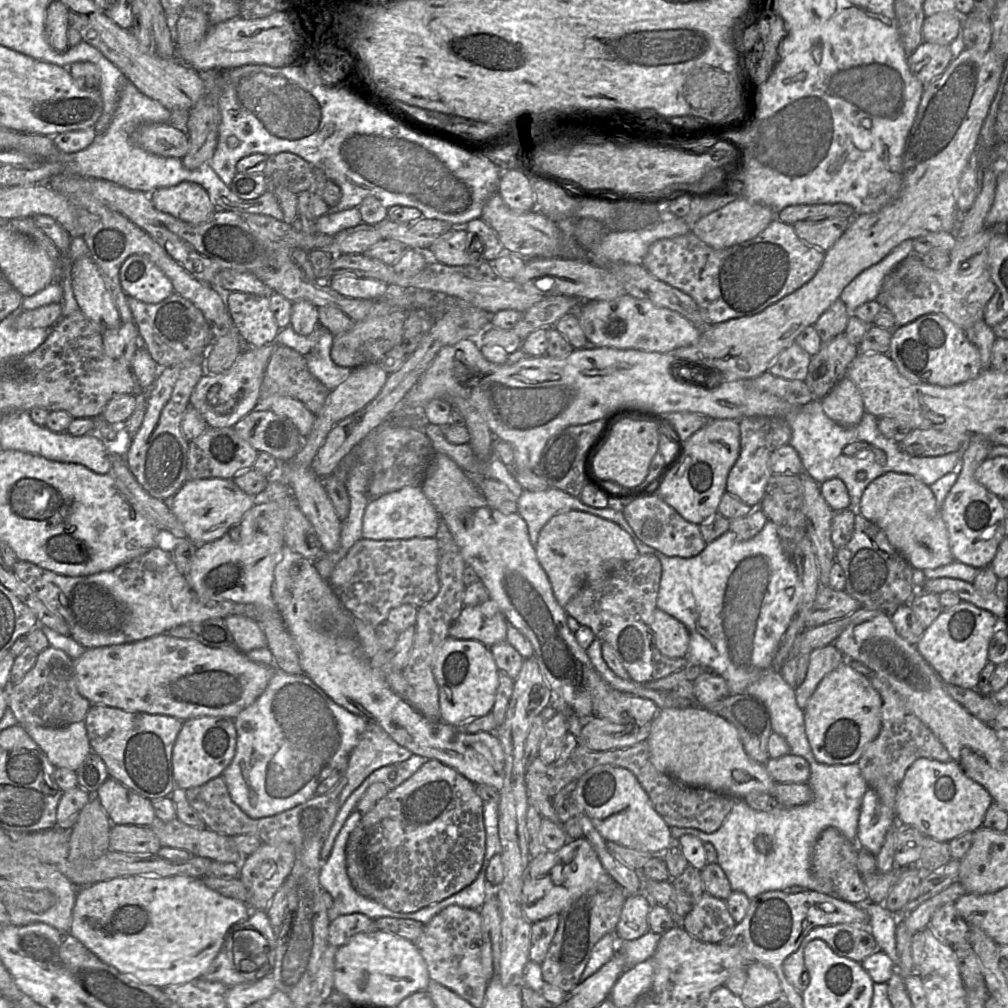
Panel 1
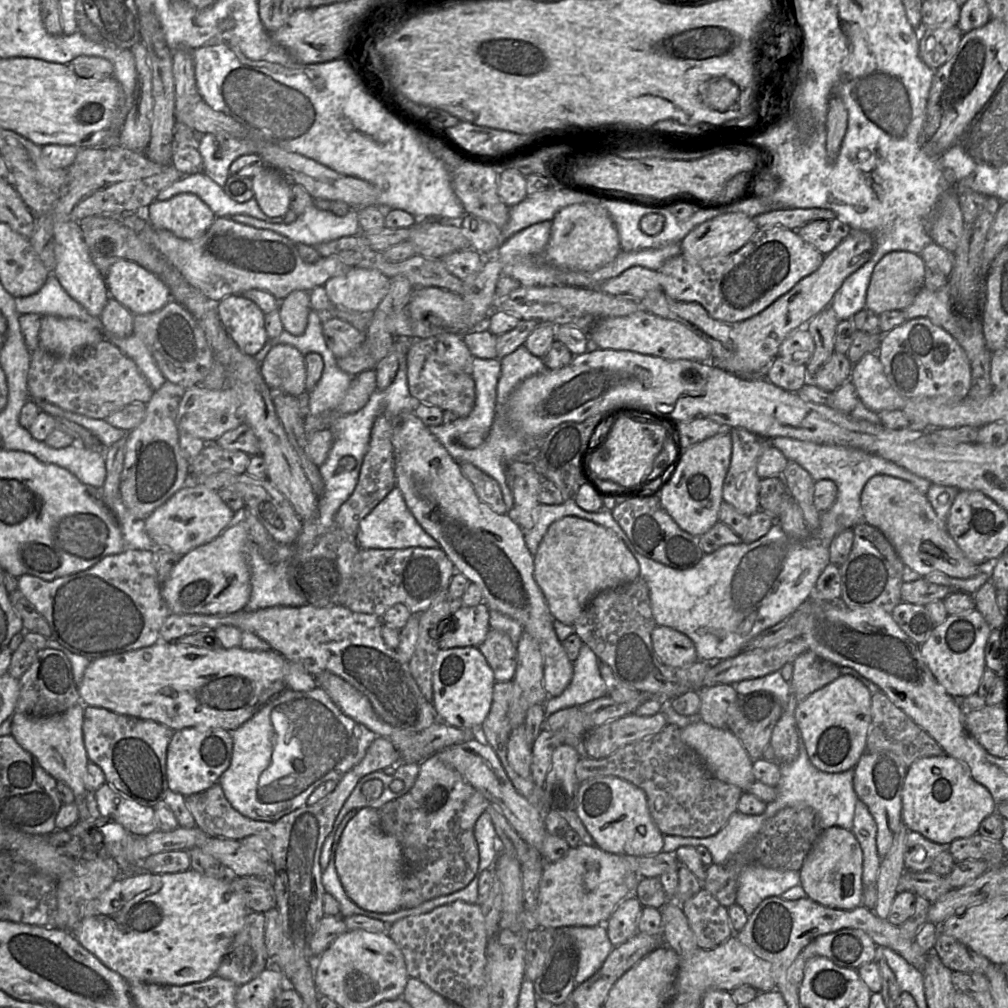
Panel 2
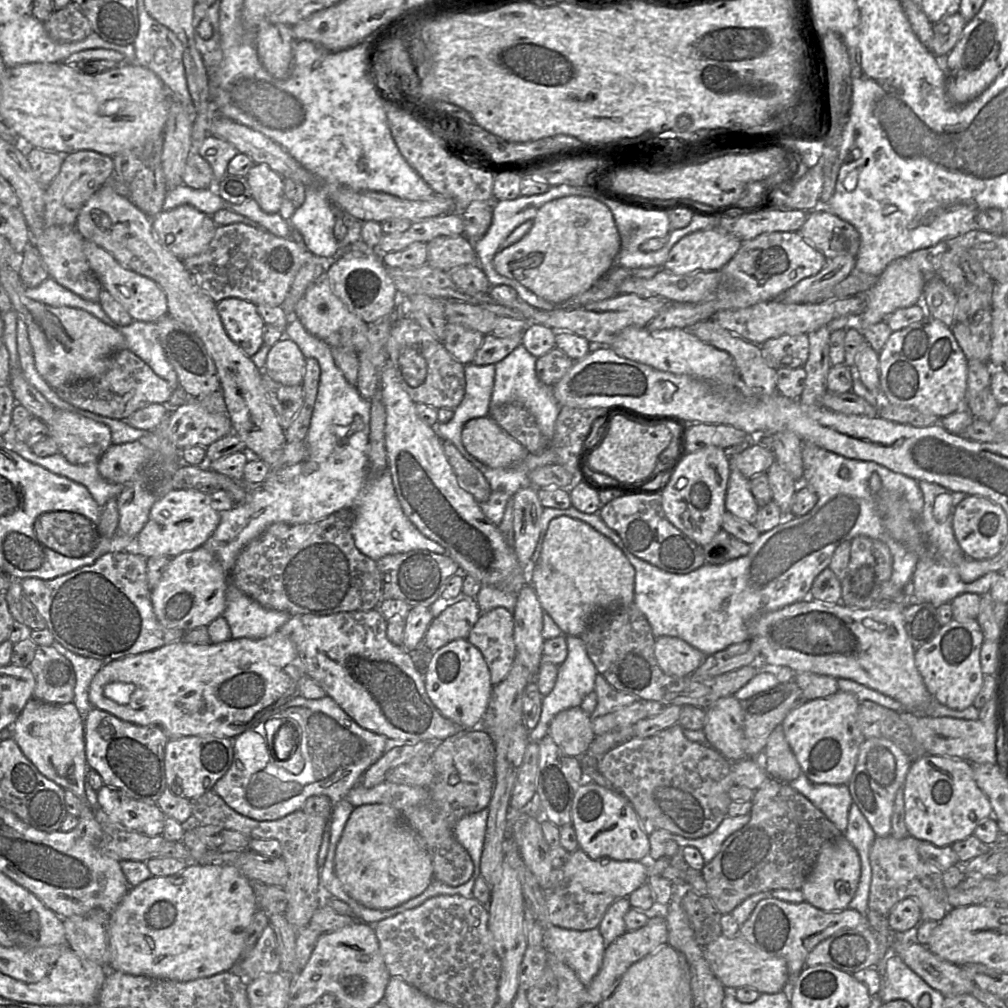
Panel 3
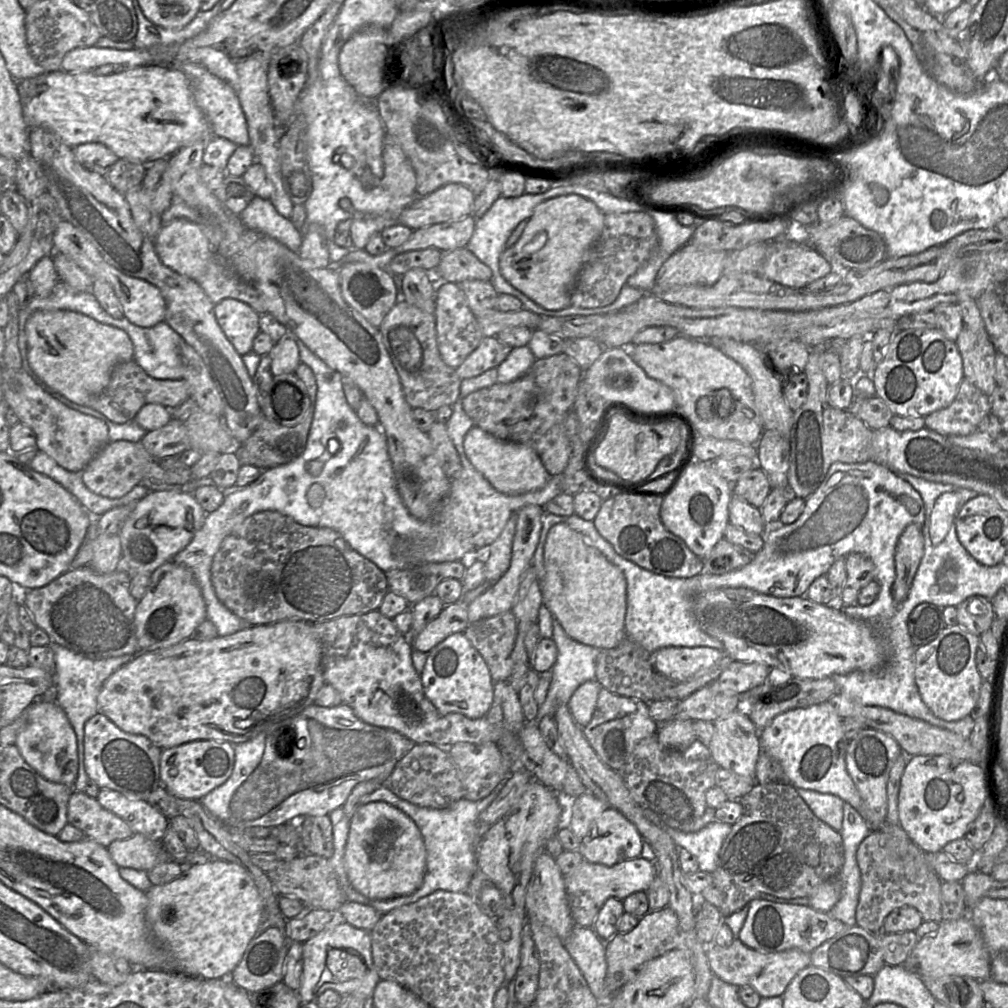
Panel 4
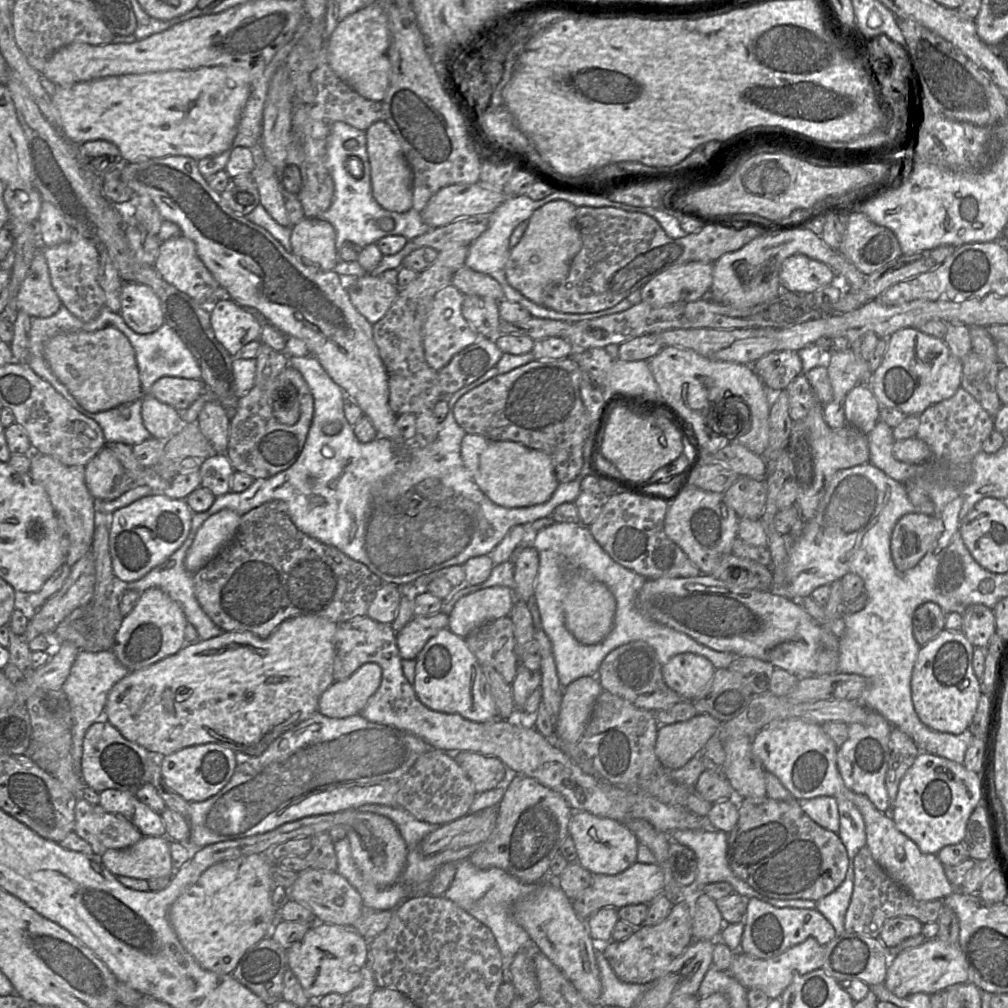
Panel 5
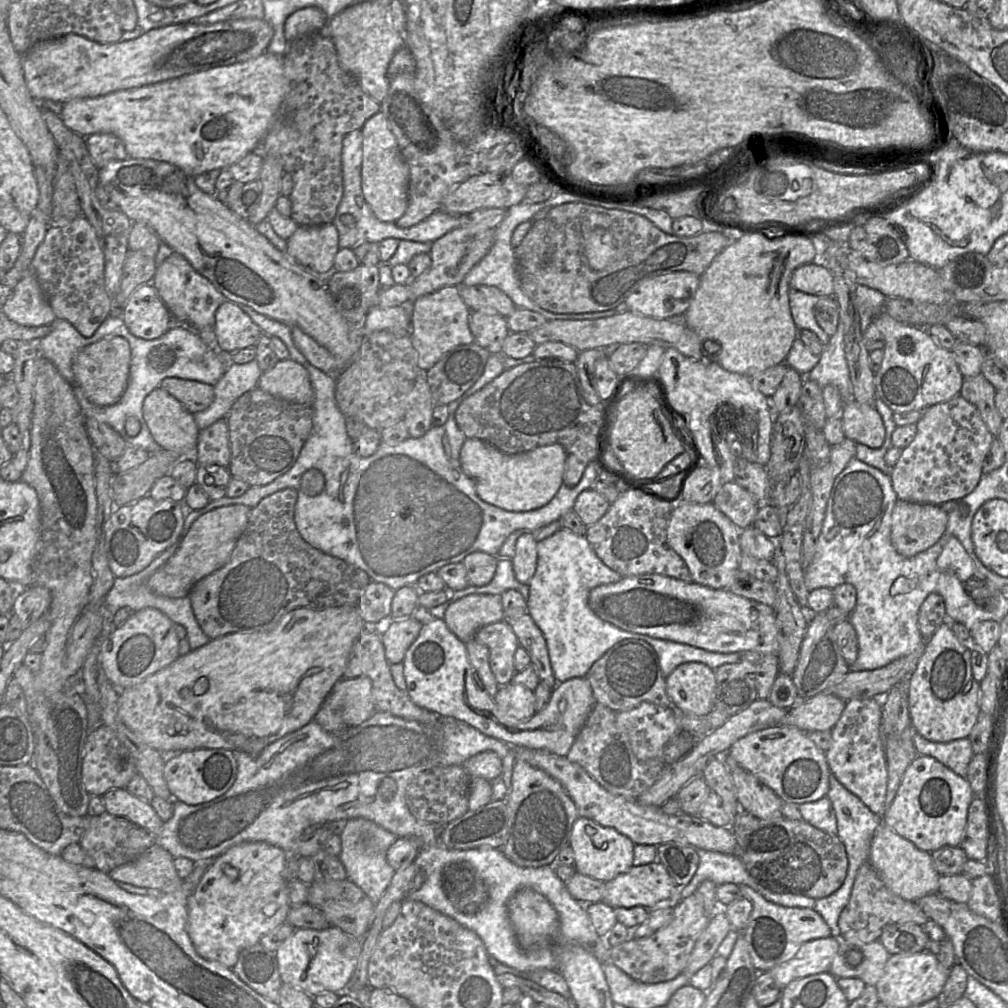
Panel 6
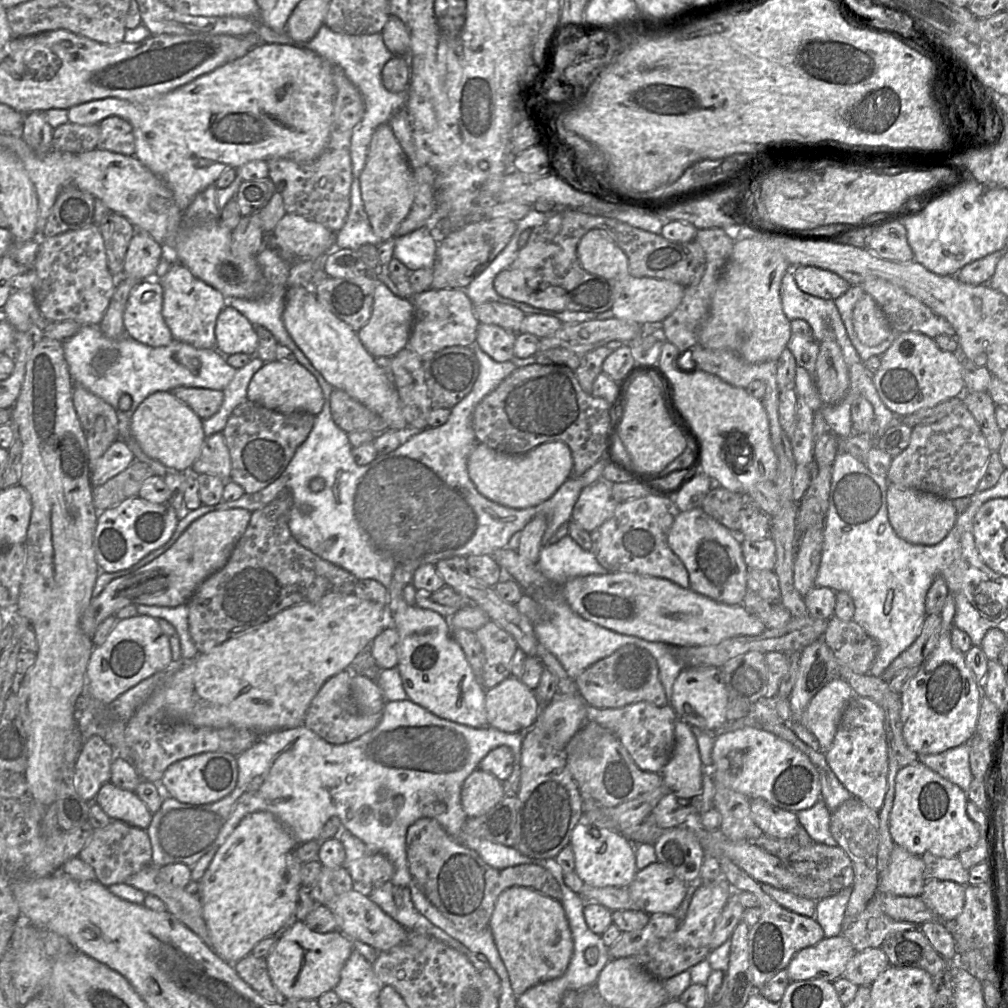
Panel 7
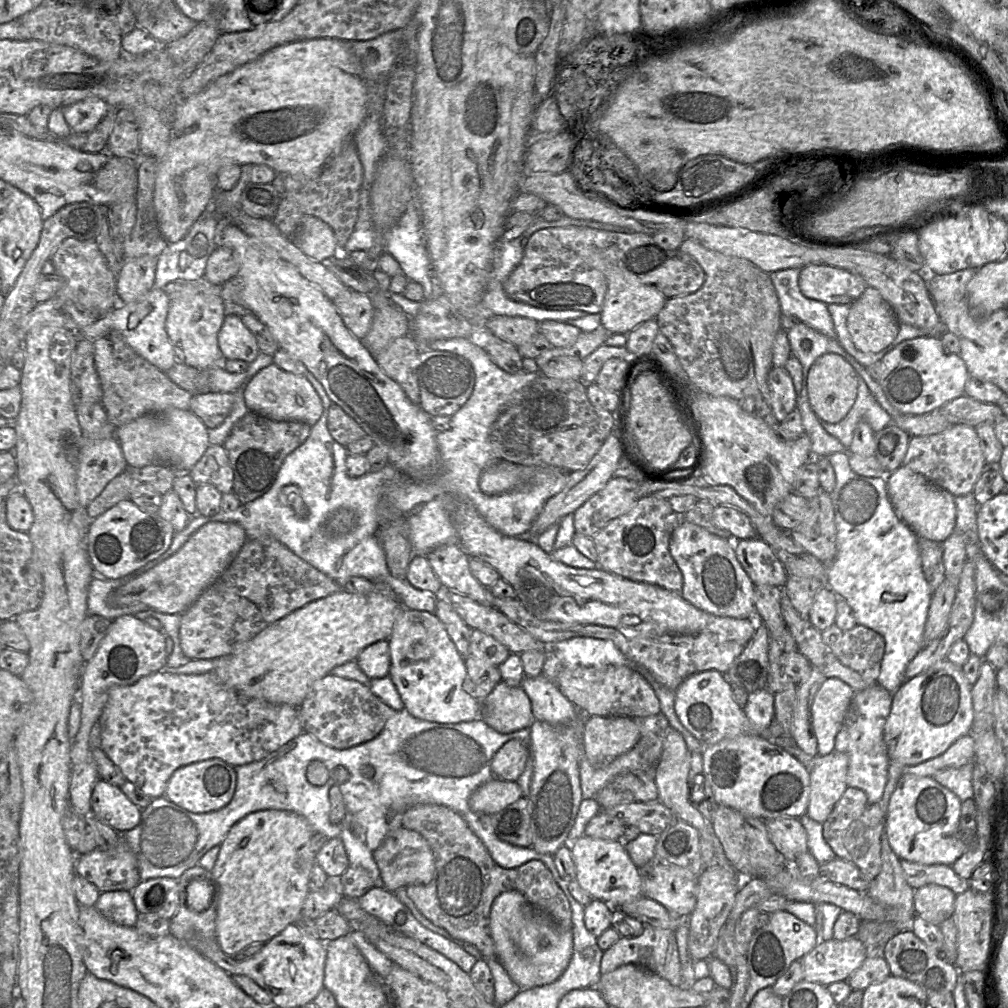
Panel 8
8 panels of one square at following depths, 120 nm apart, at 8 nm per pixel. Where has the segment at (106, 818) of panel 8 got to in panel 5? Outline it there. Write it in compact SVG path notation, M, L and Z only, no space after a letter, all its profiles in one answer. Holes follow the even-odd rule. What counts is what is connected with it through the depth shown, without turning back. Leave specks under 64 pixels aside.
M106 789L99 794L99 805L105 811L125 817L143 836L166 835L161 816L139 801L131 792Z

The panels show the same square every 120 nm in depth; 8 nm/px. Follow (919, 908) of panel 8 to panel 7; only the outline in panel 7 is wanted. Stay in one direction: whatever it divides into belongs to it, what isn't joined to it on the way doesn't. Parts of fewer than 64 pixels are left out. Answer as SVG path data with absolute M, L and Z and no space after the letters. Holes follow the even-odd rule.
M947 880L926 881L921 899L943 923L953 923L963 910L965 886Z

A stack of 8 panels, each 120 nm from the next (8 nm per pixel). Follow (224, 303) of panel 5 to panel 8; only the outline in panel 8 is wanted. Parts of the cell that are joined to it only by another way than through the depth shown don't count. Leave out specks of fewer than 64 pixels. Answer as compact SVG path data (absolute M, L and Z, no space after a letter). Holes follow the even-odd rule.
M236 314L226 315L218 342L225 359L252 363L261 353L256 337Z

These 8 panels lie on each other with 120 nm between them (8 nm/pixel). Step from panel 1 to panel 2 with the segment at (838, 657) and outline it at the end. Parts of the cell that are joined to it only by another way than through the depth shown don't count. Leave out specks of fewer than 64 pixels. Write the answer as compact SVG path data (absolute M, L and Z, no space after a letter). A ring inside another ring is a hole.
M807 650L793 662L790 689L797 702L803 701L815 691L840 676L840 666Z

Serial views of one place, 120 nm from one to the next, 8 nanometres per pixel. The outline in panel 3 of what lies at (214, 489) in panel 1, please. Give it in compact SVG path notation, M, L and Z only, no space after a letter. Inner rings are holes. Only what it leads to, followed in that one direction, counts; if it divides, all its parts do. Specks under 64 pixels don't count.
M173 489L151 507L148 520L137 535L139 554L145 558L153 556L176 557L202 546L213 534L220 521L220 513L210 505L208 493L198 490Z

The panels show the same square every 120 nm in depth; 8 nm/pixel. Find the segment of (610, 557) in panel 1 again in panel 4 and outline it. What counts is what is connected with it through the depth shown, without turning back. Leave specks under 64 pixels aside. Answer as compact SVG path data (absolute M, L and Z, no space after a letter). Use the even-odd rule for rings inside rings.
M564 523L548 532L540 590L543 605L573 640L602 650L612 649L625 639L627 582L623 572Z

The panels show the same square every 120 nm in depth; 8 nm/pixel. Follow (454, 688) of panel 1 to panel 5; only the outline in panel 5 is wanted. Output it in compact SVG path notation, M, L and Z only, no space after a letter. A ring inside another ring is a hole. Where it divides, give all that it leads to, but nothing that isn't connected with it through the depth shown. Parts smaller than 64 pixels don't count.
M448 628L442 629L426 643L415 660L413 688L417 698L426 707L442 713L459 714L478 723L498 719L486 677L465 639Z

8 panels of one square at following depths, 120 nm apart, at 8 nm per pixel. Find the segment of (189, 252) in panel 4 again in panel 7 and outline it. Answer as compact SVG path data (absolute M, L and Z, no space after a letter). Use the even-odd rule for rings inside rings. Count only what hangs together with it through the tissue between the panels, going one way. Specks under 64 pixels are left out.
M179 261L169 265L158 279L163 287L162 315L175 340L199 349L216 348L215 326L219 313L228 303L217 289L194 276Z

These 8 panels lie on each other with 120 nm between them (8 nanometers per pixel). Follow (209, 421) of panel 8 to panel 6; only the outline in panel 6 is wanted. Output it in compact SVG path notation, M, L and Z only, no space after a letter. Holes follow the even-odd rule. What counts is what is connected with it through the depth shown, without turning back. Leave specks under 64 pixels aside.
M170 377L163 379L159 387L176 398L192 414L207 409L214 400L214 386L198 381Z

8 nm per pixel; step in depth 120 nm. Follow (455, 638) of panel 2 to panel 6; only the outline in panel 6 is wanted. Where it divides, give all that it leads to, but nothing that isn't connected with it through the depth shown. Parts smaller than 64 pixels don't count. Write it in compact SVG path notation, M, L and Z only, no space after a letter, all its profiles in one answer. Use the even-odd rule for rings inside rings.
M397 619L382 635L385 656L390 664L401 663L407 650L419 636L423 623L414 619Z

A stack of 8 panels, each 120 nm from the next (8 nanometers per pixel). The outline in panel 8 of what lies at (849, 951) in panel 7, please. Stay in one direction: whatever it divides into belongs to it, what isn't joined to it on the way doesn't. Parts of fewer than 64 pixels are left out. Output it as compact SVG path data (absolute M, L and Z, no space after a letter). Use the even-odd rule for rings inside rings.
M857 937L822 941L800 959L803 979L826 987L845 981L868 956L869 951Z

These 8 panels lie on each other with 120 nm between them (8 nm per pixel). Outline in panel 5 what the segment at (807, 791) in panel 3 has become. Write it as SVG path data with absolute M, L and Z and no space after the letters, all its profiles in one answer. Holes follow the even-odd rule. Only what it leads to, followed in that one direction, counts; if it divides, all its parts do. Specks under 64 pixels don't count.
M817 796L798 800L803 811L819 826L837 833L839 812L837 800L831 796Z

